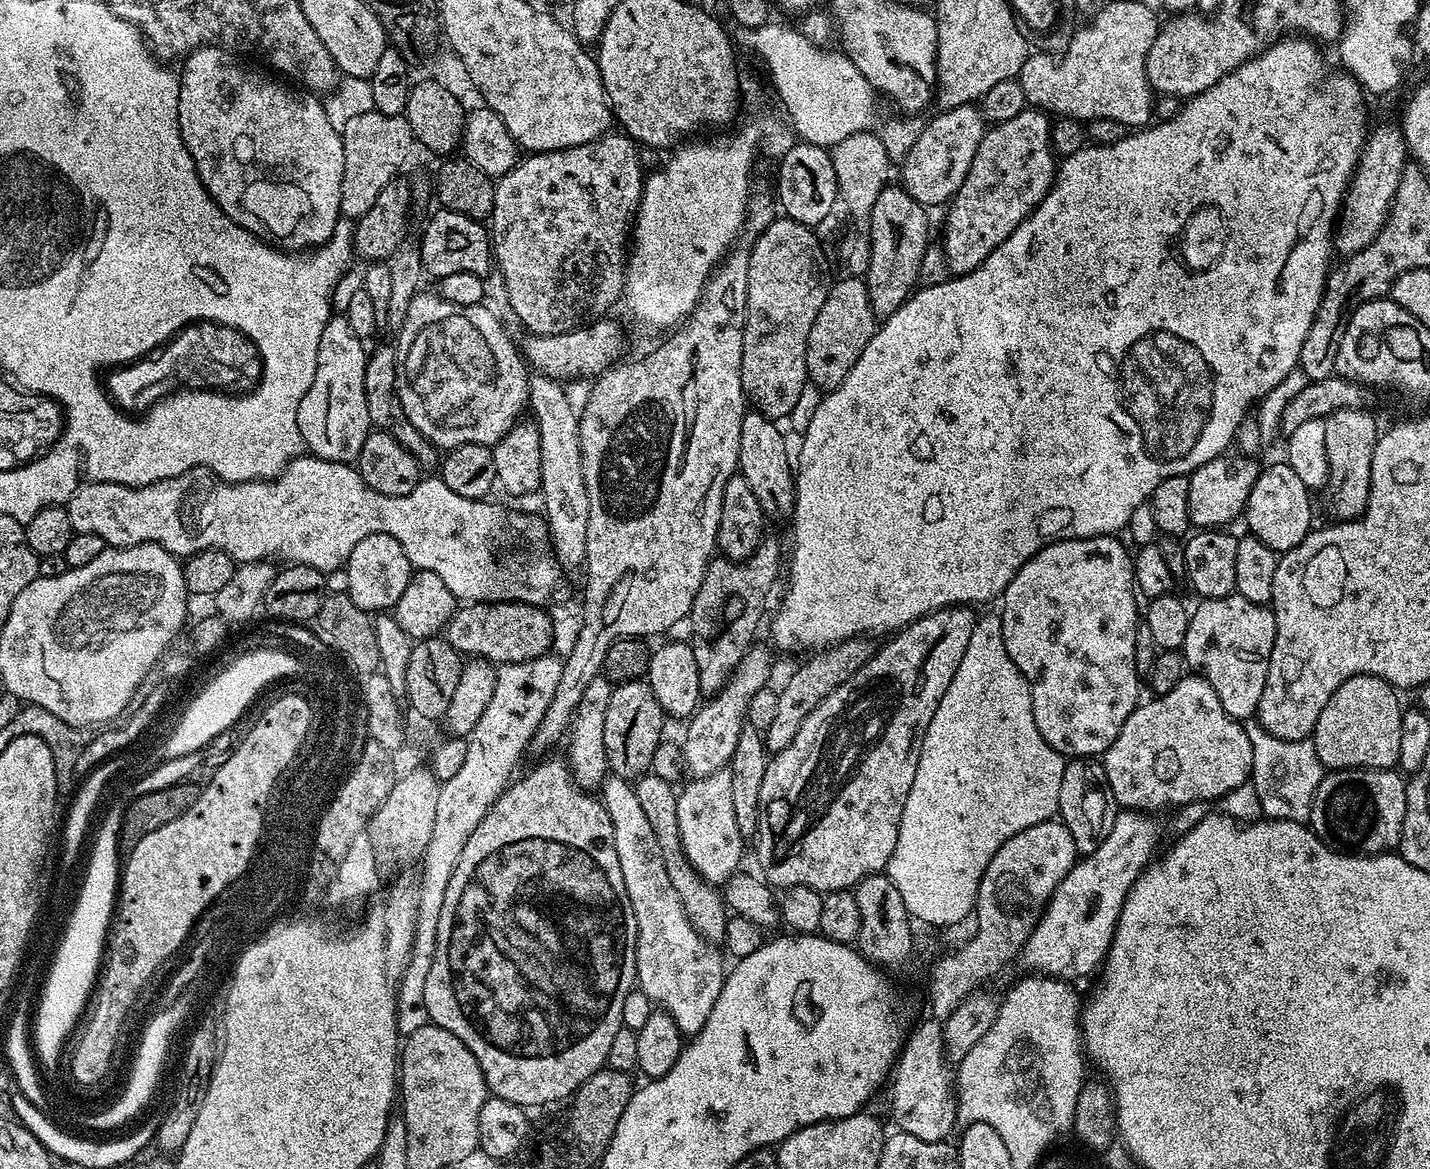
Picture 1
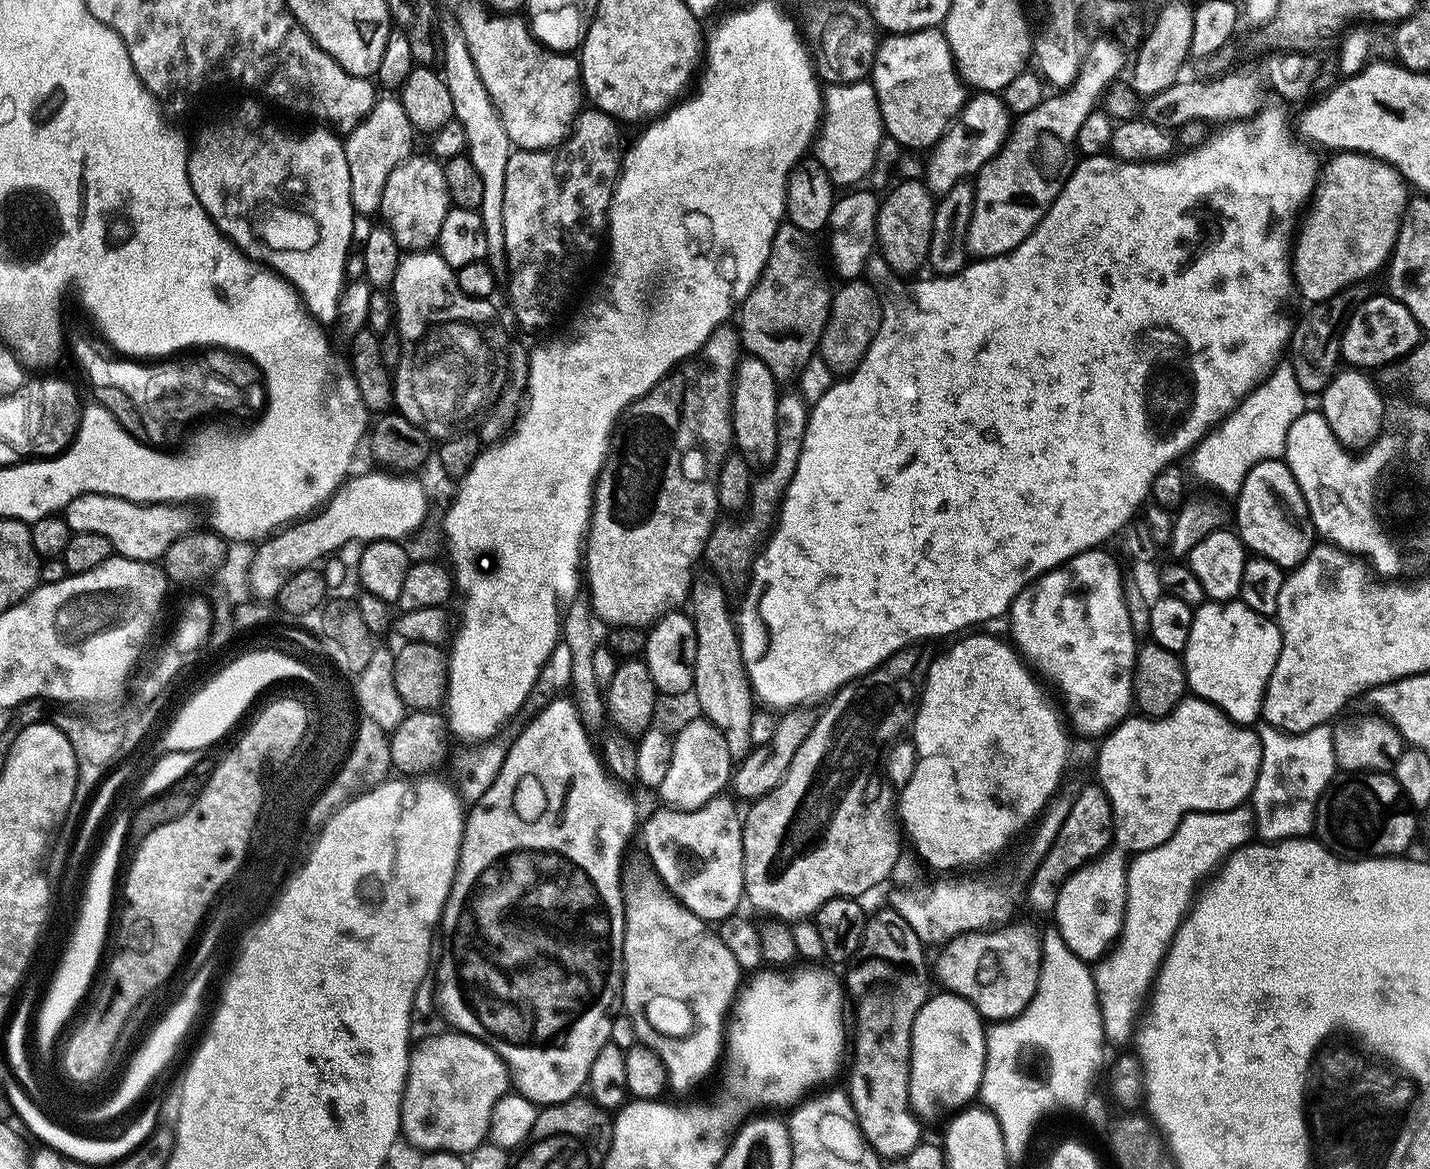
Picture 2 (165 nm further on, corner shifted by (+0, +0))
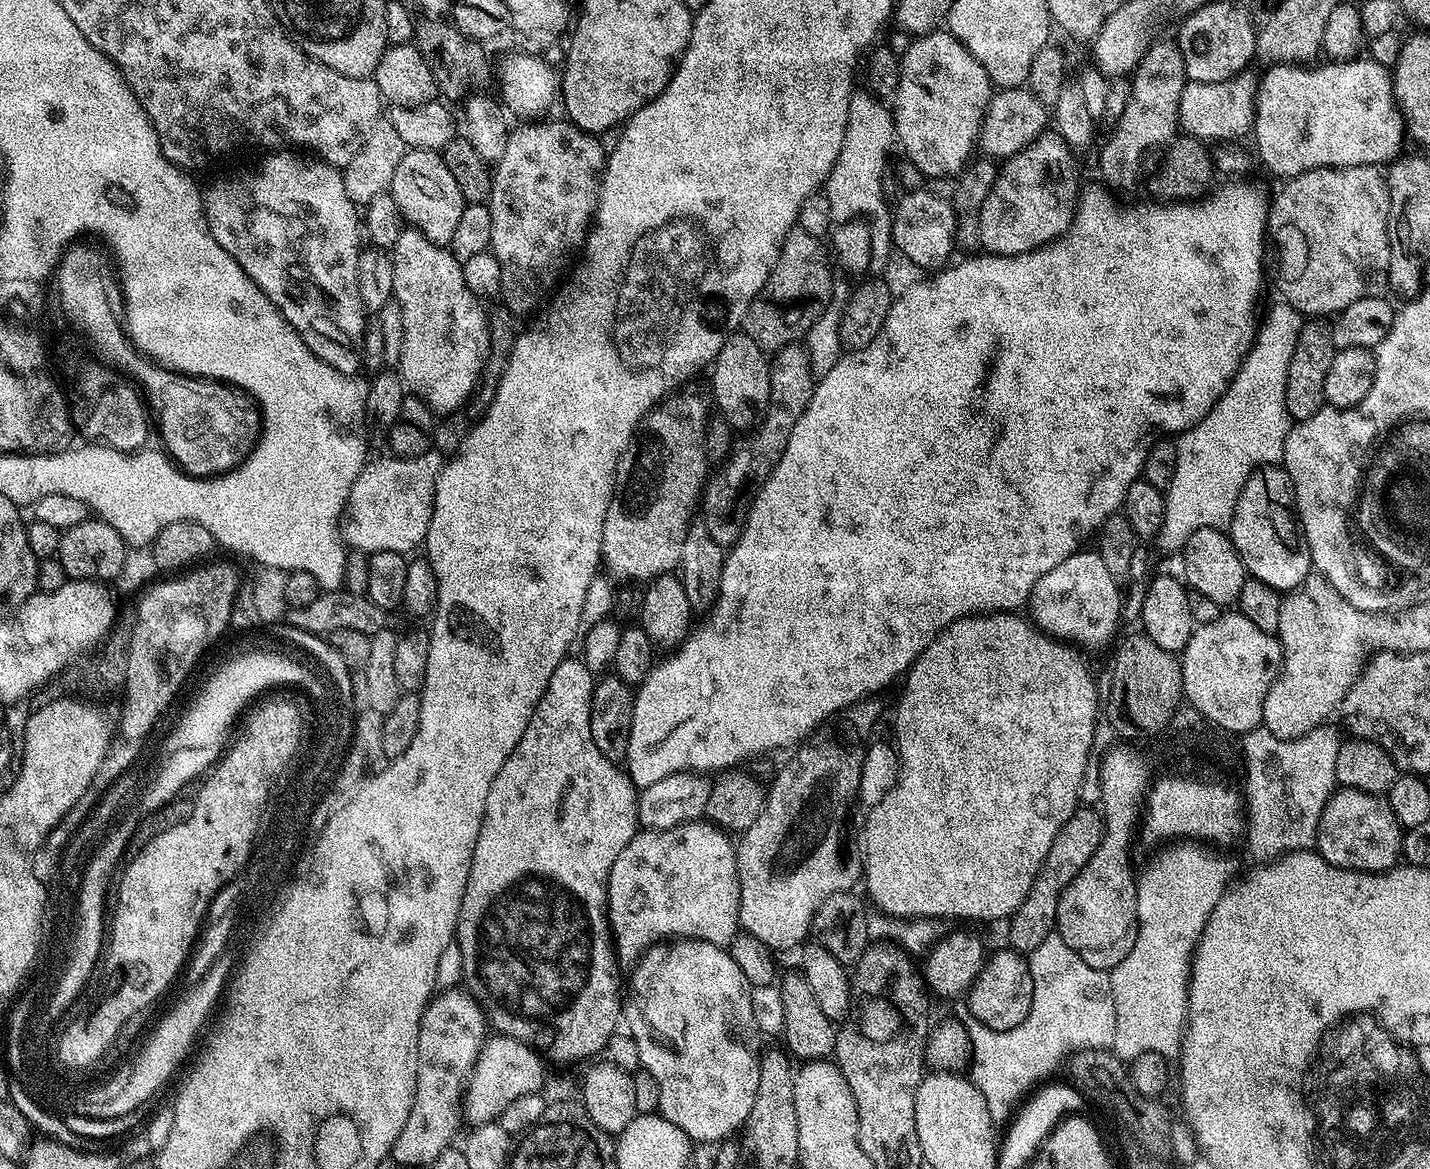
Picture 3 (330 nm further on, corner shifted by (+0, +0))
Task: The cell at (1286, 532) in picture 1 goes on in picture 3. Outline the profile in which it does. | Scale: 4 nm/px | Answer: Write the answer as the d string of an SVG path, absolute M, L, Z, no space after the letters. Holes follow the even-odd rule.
M1265 466L1250 474L1232 515L1230 535L1244 563L1245 573L1253 580L1266 582L1266 586L1281 594L1299 588L1313 571L1294 511L1292 480L1283 467Z

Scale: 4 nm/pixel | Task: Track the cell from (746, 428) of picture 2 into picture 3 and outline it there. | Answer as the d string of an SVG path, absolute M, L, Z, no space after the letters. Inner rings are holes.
M737 330L718 350L710 365L712 372L712 396L716 399L719 415L723 416L733 429L748 430L757 423L758 414L763 413L770 398L769 357L763 348L754 342L752 336Z

